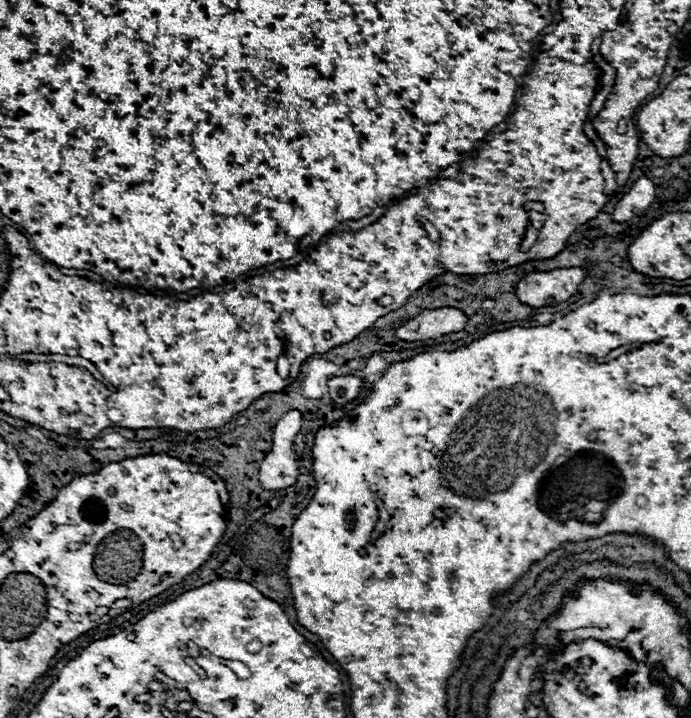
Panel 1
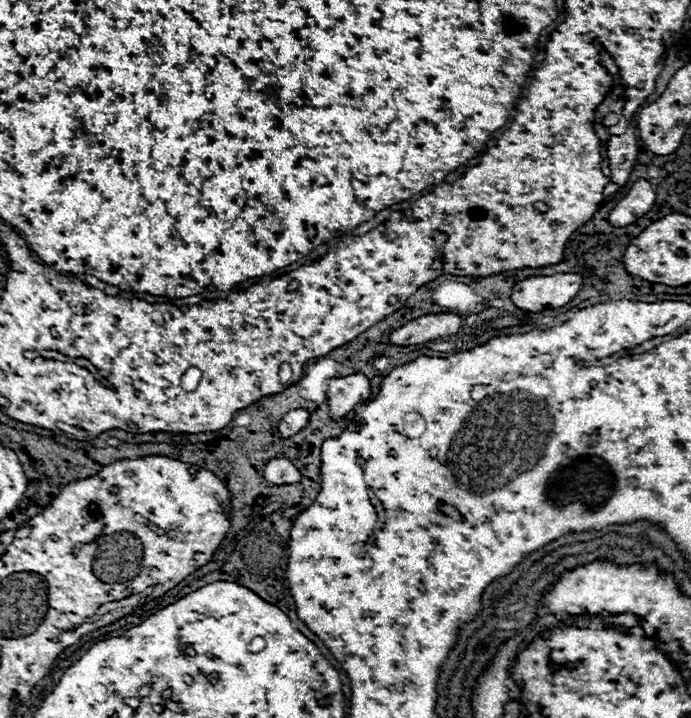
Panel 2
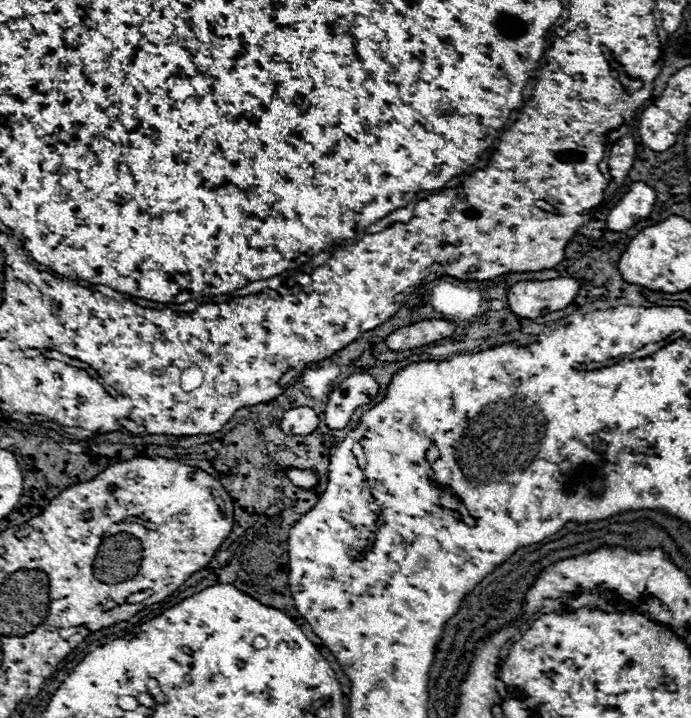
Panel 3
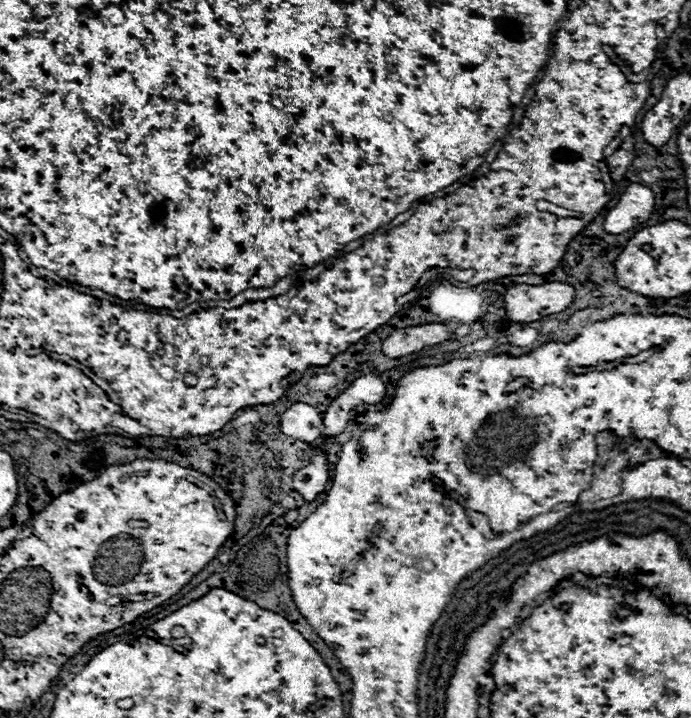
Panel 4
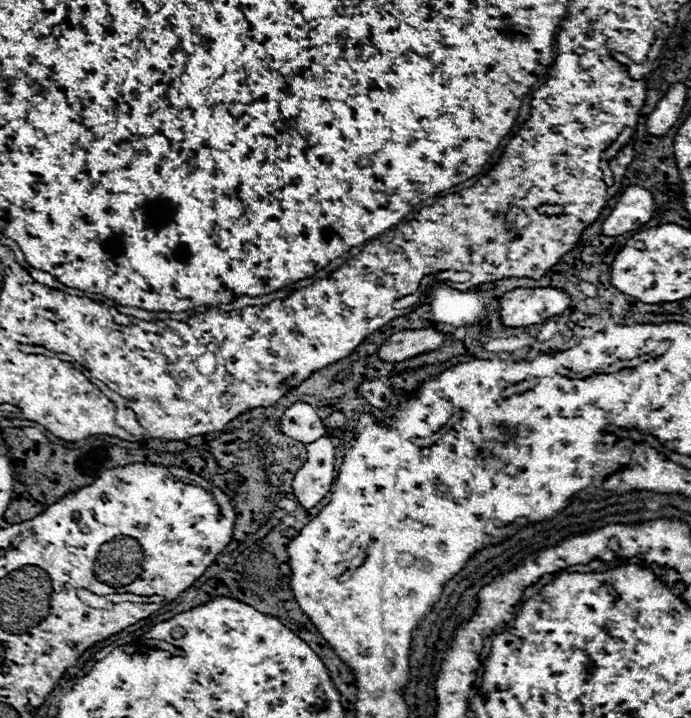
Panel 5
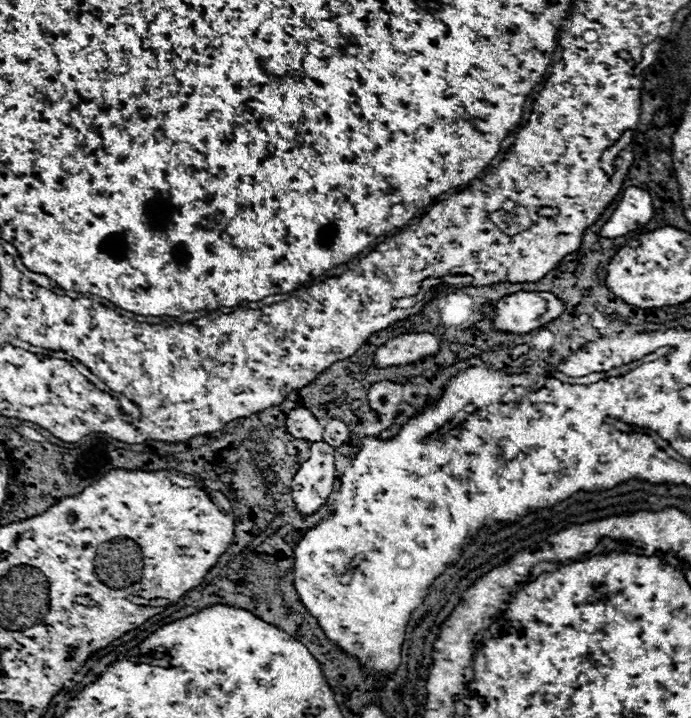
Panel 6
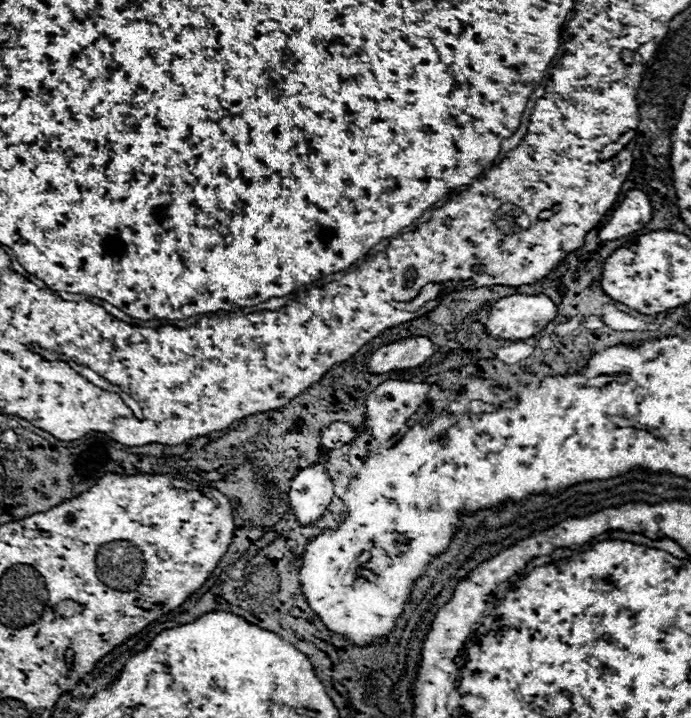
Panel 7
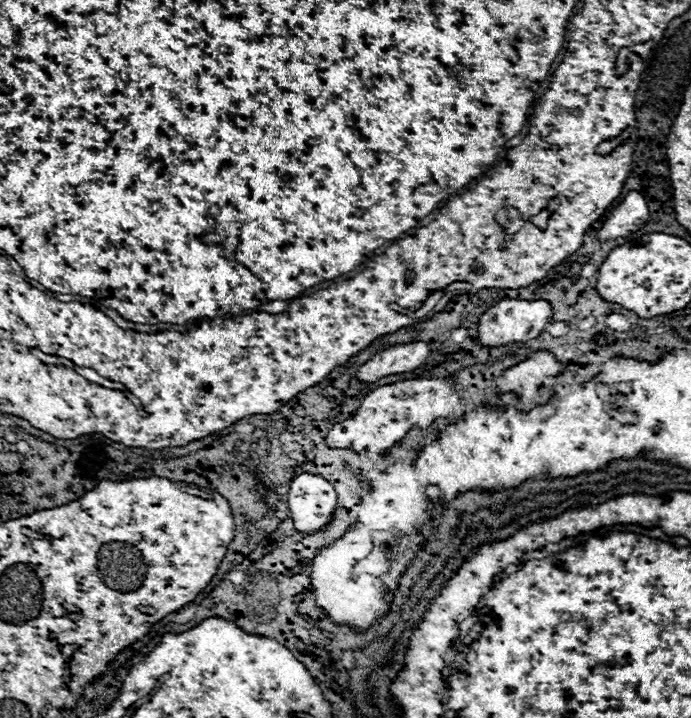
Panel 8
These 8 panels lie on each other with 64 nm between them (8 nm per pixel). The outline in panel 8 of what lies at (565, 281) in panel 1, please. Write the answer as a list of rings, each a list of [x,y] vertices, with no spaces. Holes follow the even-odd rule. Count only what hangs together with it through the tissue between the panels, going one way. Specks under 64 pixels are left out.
[[[500,300],[496,306],[492,306],[488,312],[480,316],[478,322],[478,336],[476,342],[486,346],[486,348],[496,348],[496,346],[506,346],[512,342],[528,342],[540,336],[540,332],[546,328],[546,324],[552,318],[552,308],[546,300]]]

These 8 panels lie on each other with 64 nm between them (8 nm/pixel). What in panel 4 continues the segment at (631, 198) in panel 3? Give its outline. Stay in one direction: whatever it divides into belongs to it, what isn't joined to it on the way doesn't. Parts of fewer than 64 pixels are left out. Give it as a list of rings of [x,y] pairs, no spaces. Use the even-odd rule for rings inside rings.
[[[630,184],[618,204],[606,214],[604,232],[624,234],[646,222],[654,212],[654,192],[642,184]]]

